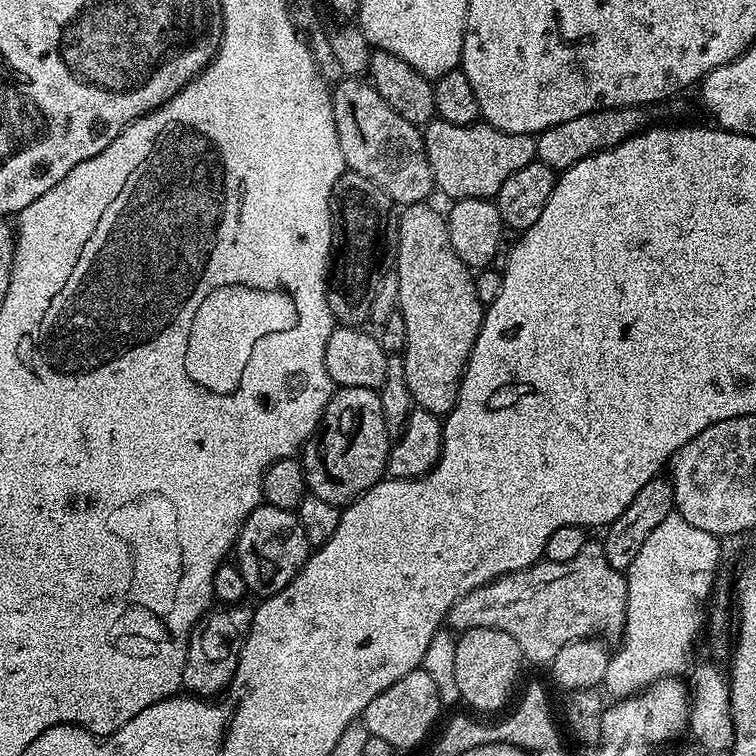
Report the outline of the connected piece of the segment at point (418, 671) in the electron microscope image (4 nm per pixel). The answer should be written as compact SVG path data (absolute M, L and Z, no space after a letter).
M423 667L416 668L406 678L398 678L390 690L382 690L370 706L366 706L362 723L368 727L369 736L383 738L390 742L393 750L400 748L416 748L428 736L432 723L440 716L442 705L438 686L434 686L434 678L424 672Z

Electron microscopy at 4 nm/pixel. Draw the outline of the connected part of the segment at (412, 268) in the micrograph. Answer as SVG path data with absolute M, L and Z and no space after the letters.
M428 202L409 204L399 213L394 245L394 256L396 252L394 275L398 282L396 295L398 311L406 322L406 346L402 353L406 386L410 390L415 407L430 410L430 414L443 418L456 405L460 393L460 380L464 376L464 368L468 364L472 347L480 333L486 306L476 293L473 273L462 262L462 258L454 254L454 246L450 246L445 213L431 208L430 205Z

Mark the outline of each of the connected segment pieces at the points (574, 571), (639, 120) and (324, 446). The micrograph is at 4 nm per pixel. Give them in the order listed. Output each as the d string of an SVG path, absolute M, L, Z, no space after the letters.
M589 542L578 550L576 557L570 558L570 562L537 562L475 588L450 609L446 624L457 633L468 628L502 630L518 642L525 661L547 665L562 646L575 640L619 637L626 621L625 573L606 562L606 554L599 543Z
M643 107L607 108L582 114L578 118L570 118L570 122L562 122L558 126L550 126L536 136L536 160L554 170L574 166L582 162L582 158L590 158L594 152L613 148L622 143L627 136L635 136L645 127L644 112Z
M353 386L337 387L328 400L315 436L302 449L308 492L322 498L322 502L337 506L351 504L379 480L385 479L389 447L390 437L379 391Z

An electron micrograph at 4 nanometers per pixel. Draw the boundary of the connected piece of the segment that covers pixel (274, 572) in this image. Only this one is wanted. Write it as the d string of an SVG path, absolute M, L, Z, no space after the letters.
M265 503L246 518L234 545L234 563L249 593L257 592L260 598L273 596L286 587L300 573L300 567L308 561L309 555L310 545L299 515Z

